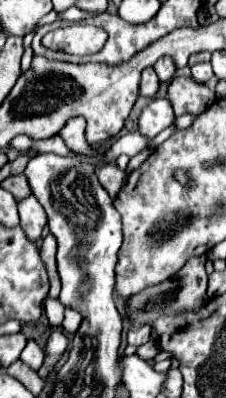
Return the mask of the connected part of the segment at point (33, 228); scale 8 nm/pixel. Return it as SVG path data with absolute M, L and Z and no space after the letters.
M31 195L27 199L21 199L17 203L19 209L19 219L21 219L21 227L25 229L27 237L31 241L37 241L43 233L43 227L47 225L47 215L45 209L39 205L39 201Z

